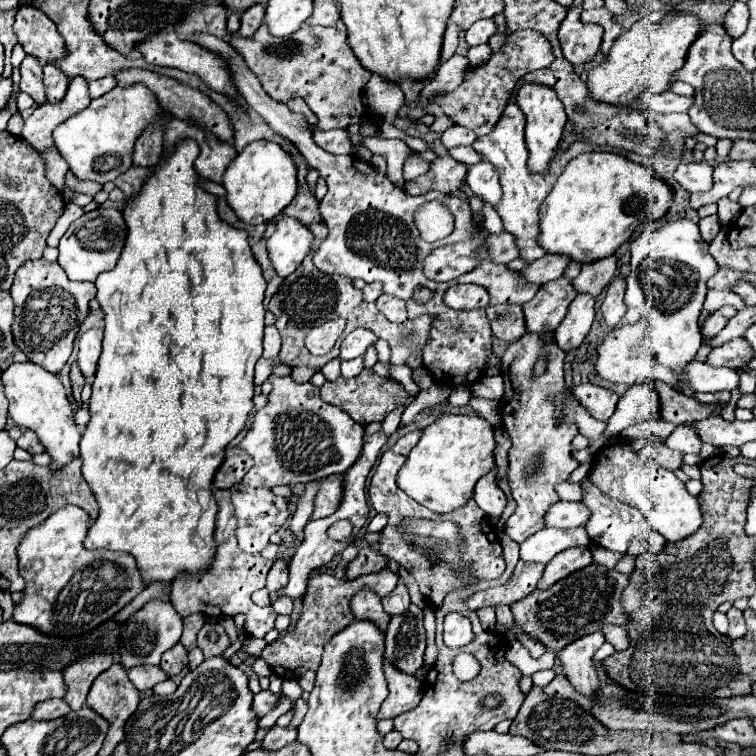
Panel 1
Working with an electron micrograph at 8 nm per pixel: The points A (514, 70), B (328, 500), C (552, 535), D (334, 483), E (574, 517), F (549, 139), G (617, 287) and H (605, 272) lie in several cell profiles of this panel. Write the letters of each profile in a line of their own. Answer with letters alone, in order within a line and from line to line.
A
B D
C
E
F
G
H

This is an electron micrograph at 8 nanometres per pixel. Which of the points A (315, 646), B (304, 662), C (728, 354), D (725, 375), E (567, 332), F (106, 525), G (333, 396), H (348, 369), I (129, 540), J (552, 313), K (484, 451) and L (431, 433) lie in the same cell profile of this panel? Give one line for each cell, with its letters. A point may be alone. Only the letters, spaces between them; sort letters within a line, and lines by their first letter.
A B
C
D
E
F I
G
H
J
K L

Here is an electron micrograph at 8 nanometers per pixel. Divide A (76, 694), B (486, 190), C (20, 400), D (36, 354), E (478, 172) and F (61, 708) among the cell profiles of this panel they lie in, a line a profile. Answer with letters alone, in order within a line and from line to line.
A
B E
C
D
F

